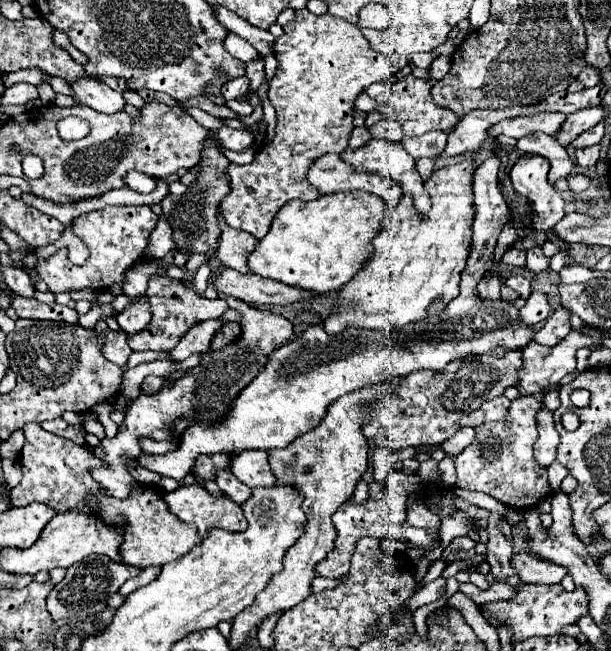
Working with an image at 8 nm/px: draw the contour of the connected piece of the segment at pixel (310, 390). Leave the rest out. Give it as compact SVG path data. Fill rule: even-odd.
M488 158L474 172L476 218L472 226L472 252L462 272L460 294L454 300L450 300L448 304L436 300L436 304L428 308L428 316L424 320L416 320L416 324L396 328L396 332L346 328L340 336L328 336L322 326L306 328L296 340L276 348L268 356L266 368L258 372L258 376L244 388L244 392L240 392L240 396L232 402L228 416L224 416L220 424L206 426L204 422L194 422L180 436L180 444L174 452L160 456L142 452L138 456L138 464L164 478L182 480L186 474L190 474L194 462L202 454L212 456L220 452L234 456L240 454L240 450L272 450L288 446L294 438L316 428L316 424L320 424L320 420L324 418L326 408L334 400L362 386L382 384L384 380L402 378L416 370L442 372L452 360L478 354L504 356L504 352L520 350L524 348L524 344L530 344L534 338L532 326L518 322L518 310L484 310L484 302L480 300L476 288L484 272L488 272L494 264L496 240L510 214L510 208L498 188L498 166L498 158ZM492 312L498 314L498 318L490 318L488 314ZM506 312L508 318L502 318ZM508 328L512 328L512 334L492 334L506 332Z

